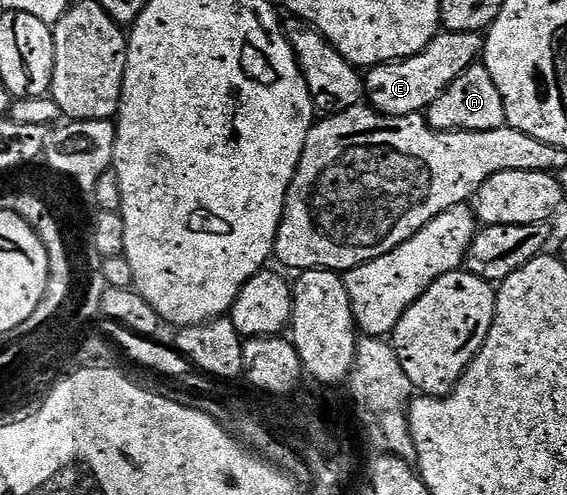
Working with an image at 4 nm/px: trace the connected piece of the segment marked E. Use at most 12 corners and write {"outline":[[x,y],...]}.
{"outline":[[482,33],[436,34],[417,56],[370,67],[371,109],[426,111],[480,61]]}

